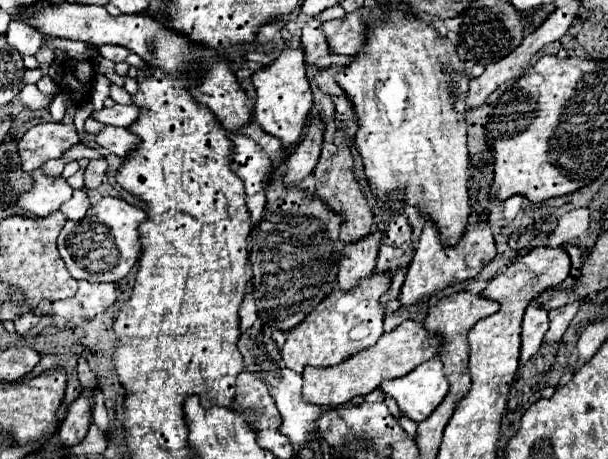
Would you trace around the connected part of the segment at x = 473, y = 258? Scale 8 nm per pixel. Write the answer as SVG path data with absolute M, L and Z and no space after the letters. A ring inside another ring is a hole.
M471 214L471 222L467 228L469 230L465 230L461 244L445 246L439 238L437 228L431 222L425 222L413 262L407 270L405 284L399 294L401 306L413 306L415 302L425 302L429 296L435 296L435 292L441 292L447 286L453 286L453 284L459 284L459 282L465 282L465 280L477 276L495 258L497 250L495 250L495 242L493 242L493 234L491 234L489 224L479 220L475 214Z

